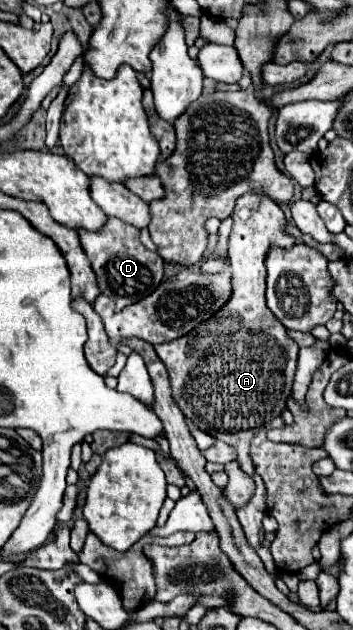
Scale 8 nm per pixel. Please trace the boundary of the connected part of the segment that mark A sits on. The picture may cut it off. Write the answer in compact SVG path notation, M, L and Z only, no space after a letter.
M245 193L243 197L239 197L233 211L233 231L229 235L229 265L233 273L233 295L229 303L209 321L193 329L189 335L155 347L159 359L165 363L169 371L173 399L179 405L181 413L187 419L191 419L201 431L233 445L237 449L237 461L241 469L249 475L255 473L253 461L249 457L249 445L255 435L255 429L263 429L267 423L271 423L271 419L279 417L281 411L285 409L285 399L291 393L299 351L299 345L287 335L281 321L277 321L277 317L273 317L273 313L269 313L269 307L265 305L267 249L273 243L295 241L293 237L283 233L283 223L285 215L271 197L263 193Z

